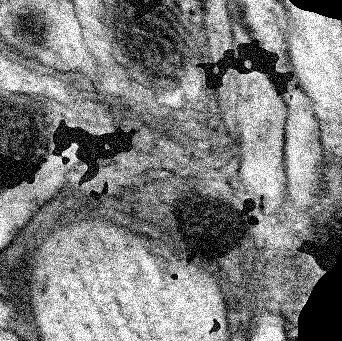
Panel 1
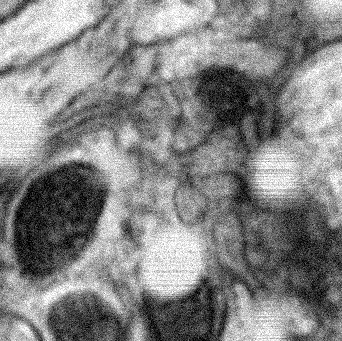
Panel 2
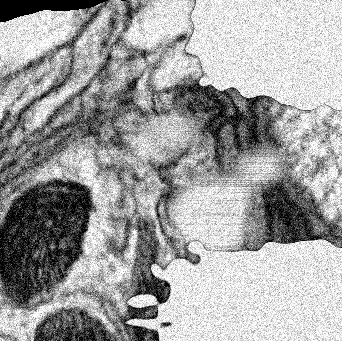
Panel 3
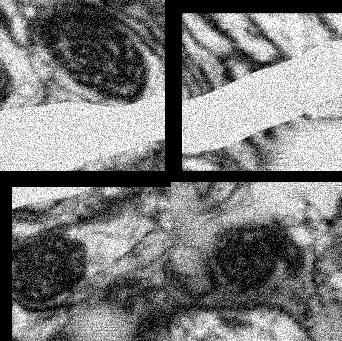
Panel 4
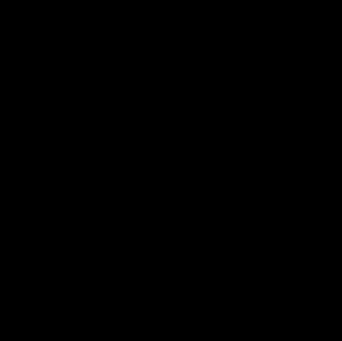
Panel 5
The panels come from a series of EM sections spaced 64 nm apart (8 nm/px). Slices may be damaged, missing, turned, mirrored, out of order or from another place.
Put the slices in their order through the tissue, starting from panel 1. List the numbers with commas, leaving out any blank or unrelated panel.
1, 4, 2, 3

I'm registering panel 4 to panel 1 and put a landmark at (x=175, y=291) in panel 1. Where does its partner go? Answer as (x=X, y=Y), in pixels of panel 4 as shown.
(x=247, y=332)

